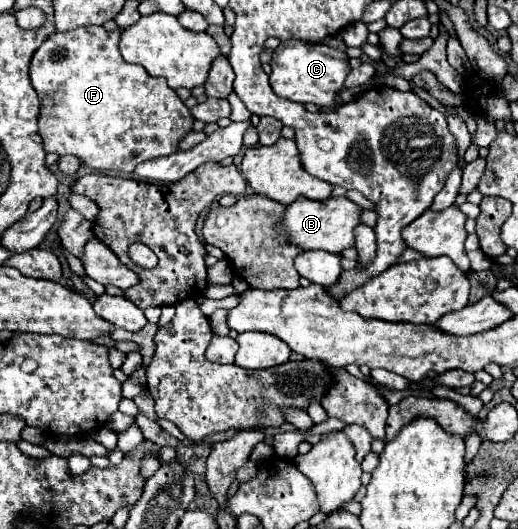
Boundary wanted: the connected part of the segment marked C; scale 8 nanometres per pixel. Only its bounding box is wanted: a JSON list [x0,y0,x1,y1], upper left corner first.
[269,41,351,107]

